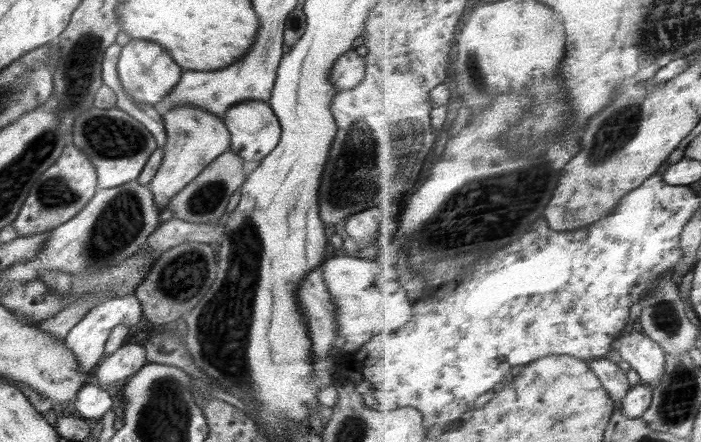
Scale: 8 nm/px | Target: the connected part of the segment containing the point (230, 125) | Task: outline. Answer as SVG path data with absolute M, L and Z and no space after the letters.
M246 100L230 106L223 116L223 122L230 132L230 148L234 154L248 162L260 162L272 152L281 137L282 128L272 108L260 100Z

